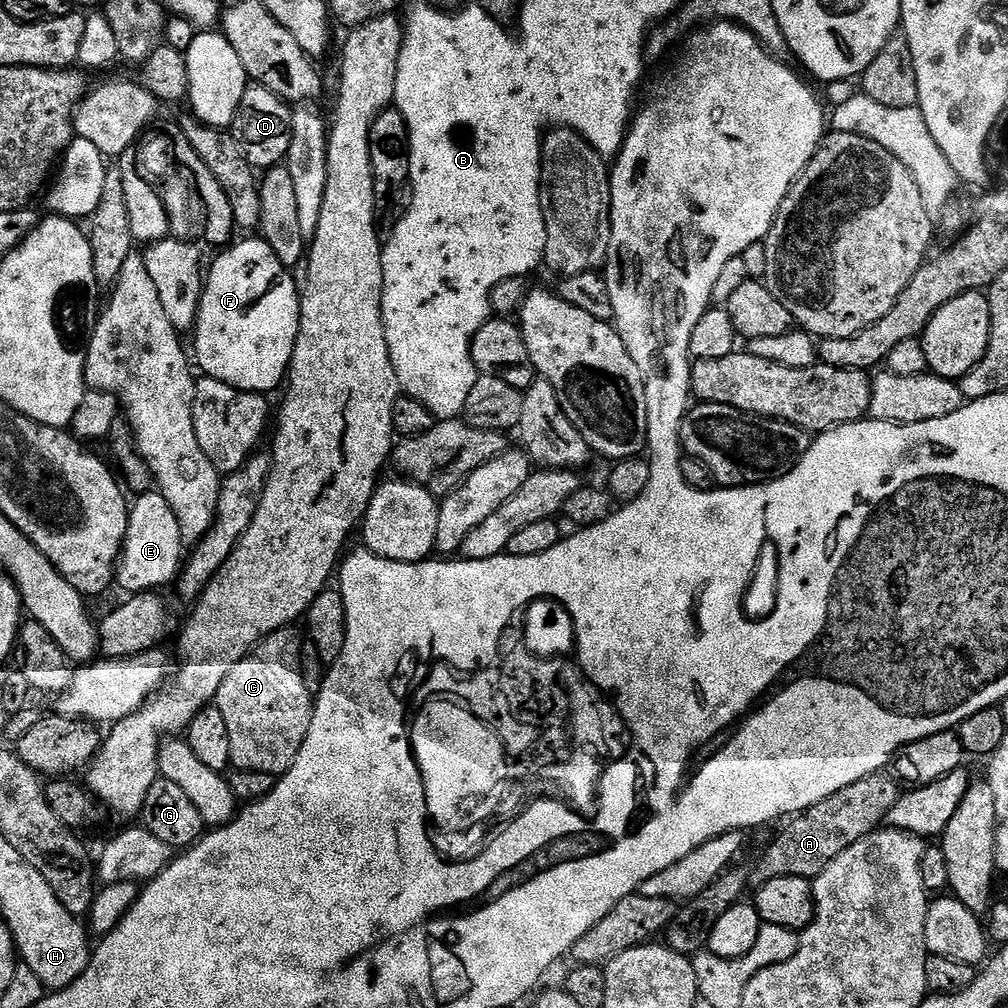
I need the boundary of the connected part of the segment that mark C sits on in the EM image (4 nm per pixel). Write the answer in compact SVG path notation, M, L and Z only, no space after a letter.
M291 627L280 628L260 641L249 655L240 659L238 666L234 666L230 674L226 674L218 690L214 706L222 710L222 719L226 721L230 733L230 758L233 769L270 774L279 778L292 769L306 742L306 734L310 734L314 694L306 690L306 682L300 673L302 636L292 631L296 630Z

